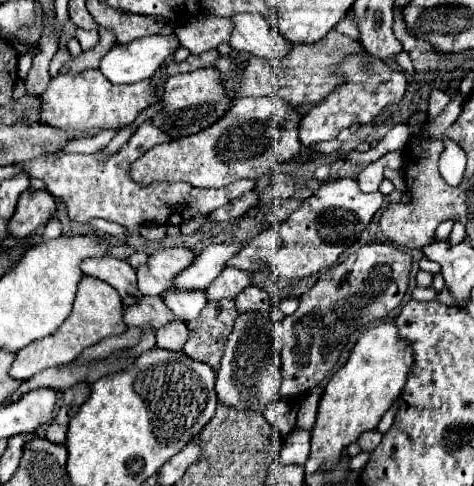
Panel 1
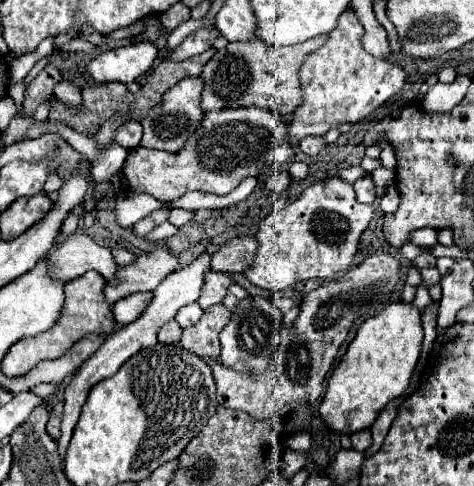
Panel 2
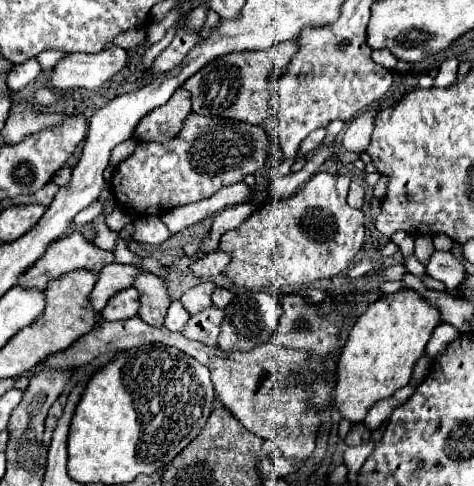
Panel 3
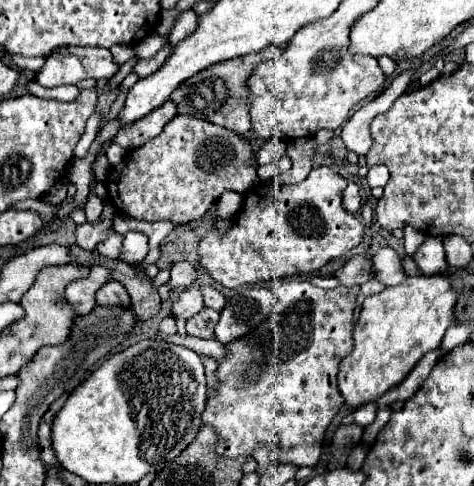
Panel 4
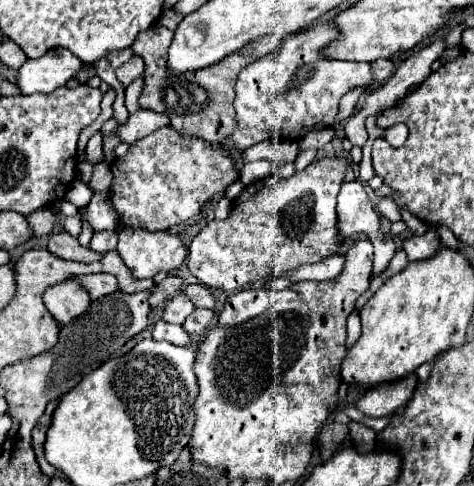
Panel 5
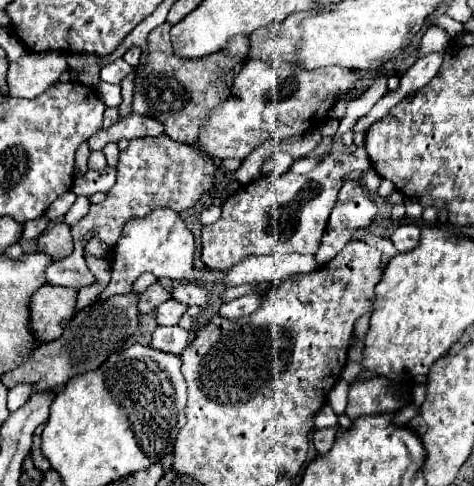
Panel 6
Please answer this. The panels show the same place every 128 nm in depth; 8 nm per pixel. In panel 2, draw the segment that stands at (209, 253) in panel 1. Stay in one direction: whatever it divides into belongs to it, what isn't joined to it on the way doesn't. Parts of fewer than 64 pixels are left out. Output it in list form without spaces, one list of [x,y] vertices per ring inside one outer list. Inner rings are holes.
[[[200,254],[190,266],[182,268],[182,270],[176,270],[172,274],[168,274],[162,284],[154,290],[154,298],[152,302],[148,304],[148,308],[144,310],[144,314],[134,320],[132,324],[126,324],[122,326],[120,330],[116,330],[112,336],[108,336],[108,340],[104,342],[104,346],[100,346],[100,350],[88,358],[88,362],[84,362],[84,366],[74,374],[72,382],[68,384],[66,392],[64,392],[64,412],[62,412],[62,424],[60,424],[60,438],[58,438],[58,454],[60,458],[64,458],[66,454],[66,448],[68,448],[68,442],[72,438],[72,430],[78,422],[78,416],[80,416],[80,410],[88,398],[88,392],[94,384],[98,384],[100,380],[104,378],[110,378],[130,356],[134,356],[136,352],[140,352],[142,348],[148,348],[150,344],[156,344],[156,332],[158,328],[168,322],[170,318],[176,316],[176,312],[186,306],[186,304],[192,304],[198,296],[200,296],[200,288],[202,288],[202,282],[204,282],[204,274],[210,270],[210,254]]]

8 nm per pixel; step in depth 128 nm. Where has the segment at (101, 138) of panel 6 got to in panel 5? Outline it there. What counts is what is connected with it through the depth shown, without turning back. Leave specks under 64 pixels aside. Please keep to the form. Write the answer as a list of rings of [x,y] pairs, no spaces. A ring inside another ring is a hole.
[[[138,110],[118,128],[118,138],[120,138],[120,142],[134,144],[136,140],[140,140],[168,124],[170,124],[170,120],[164,114],[156,114],[152,110]]]

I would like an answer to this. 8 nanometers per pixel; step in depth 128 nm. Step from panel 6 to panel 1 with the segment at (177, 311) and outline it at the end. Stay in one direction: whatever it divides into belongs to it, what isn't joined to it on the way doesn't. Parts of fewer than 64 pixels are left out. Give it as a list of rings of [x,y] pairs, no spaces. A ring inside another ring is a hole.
[[[224,268],[220,272],[220,276],[204,290],[206,300],[214,302],[214,300],[232,300],[238,292],[244,290],[244,286],[250,286],[250,272],[238,270],[238,268]]]

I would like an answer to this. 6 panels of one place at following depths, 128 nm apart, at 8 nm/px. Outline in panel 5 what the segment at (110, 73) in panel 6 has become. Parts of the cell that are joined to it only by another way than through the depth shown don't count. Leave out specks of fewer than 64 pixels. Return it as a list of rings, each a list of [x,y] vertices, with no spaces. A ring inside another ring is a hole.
[[[134,56],[130,62],[122,64],[120,68],[116,68],[116,78],[128,86],[132,80],[136,80],[138,76],[144,74],[144,60],[140,56]]]

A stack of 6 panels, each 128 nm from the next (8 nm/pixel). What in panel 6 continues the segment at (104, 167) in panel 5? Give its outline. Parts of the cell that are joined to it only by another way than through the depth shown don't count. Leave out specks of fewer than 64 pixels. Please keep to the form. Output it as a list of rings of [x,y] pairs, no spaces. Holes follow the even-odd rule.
[[[106,166],[104,170],[100,172],[92,172],[88,170],[82,178],[76,178],[74,180],[74,186],[72,190],[78,194],[78,196],[92,196],[96,192],[108,192],[116,182],[116,168],[112,166]]]

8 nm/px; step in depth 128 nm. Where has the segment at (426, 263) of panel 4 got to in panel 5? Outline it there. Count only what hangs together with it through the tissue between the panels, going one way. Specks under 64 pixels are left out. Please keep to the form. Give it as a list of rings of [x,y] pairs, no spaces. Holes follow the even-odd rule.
[[[426,232],[422,236],[410,236],[402,242],[402,250],[408,254],[408,260],[422,260],[424,256],[432,256],[436,252],[436,244],[440,244],[438,232]]]

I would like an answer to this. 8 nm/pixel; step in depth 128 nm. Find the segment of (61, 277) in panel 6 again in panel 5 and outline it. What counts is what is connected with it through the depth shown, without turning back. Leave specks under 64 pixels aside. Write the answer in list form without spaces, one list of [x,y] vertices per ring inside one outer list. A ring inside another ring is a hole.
[[[92,274],[92,276],[70,276],[72,280],[76,280],[84,290],[88,290],[90,298],[96,300],[100,296],[112,294],[118,290],[118,282],[112,274]]]

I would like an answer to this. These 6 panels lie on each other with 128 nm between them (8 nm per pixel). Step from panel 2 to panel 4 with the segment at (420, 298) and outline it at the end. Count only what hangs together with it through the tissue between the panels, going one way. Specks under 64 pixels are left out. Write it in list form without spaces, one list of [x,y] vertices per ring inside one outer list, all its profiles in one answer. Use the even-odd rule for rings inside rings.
[[[404,224],[402,230],[404,230],[404,248],[406,248],[406,254],[412,256],[412,252],[416,252],[416,248],[422,244],[424,234],[422,234],[422,232],[416,232],[416,230],[414,230],[412,226],[408,226],[408,224]]]

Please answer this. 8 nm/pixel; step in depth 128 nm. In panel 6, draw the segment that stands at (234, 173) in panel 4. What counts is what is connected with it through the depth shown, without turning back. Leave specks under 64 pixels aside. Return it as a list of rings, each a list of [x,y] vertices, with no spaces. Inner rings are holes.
[[[166,134],[156,138],[134,138],[124,152],[120,152],[118,162],[118,180],[108,192],[106,200],[90,206],[90,212],[72,226],[72,238],[82,240],[86,234],[114,244],[122,232],[122,226],[132,218],[142,218],[154,208],[172,208],[174,212],[188,210],[194,202],[200,200],[214,184],[216,166],[212,158],[202,156],[196,146],[176,142]]]

